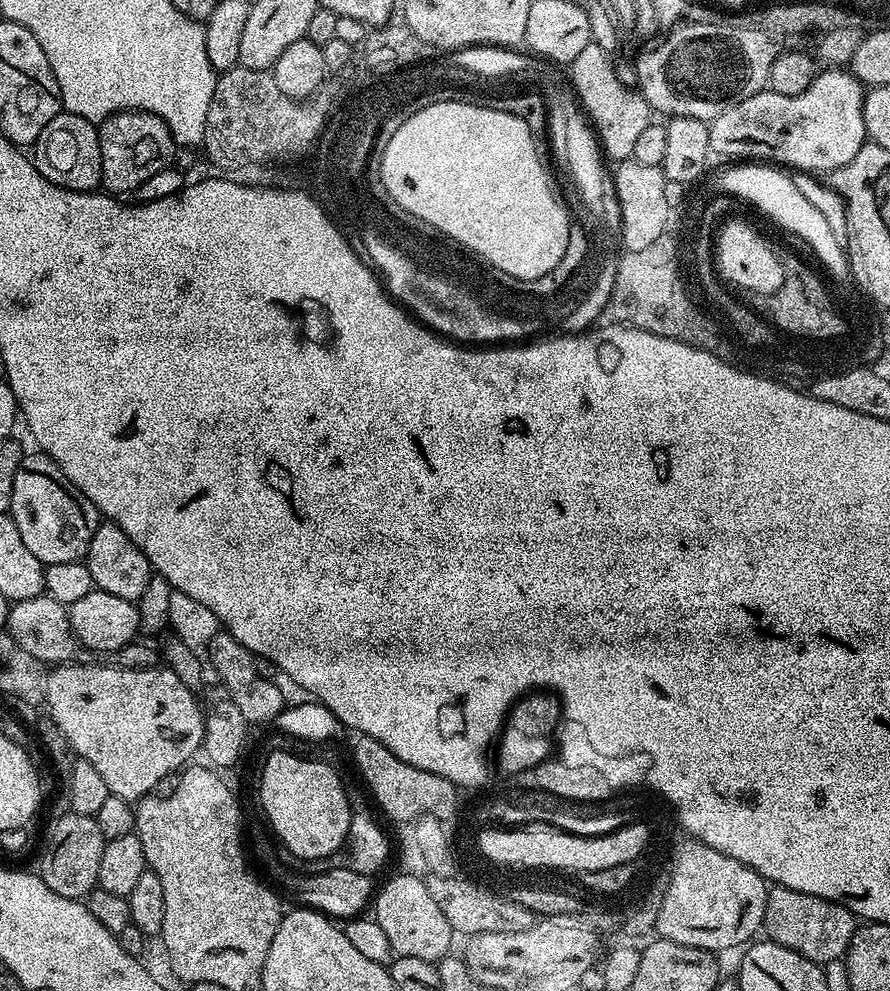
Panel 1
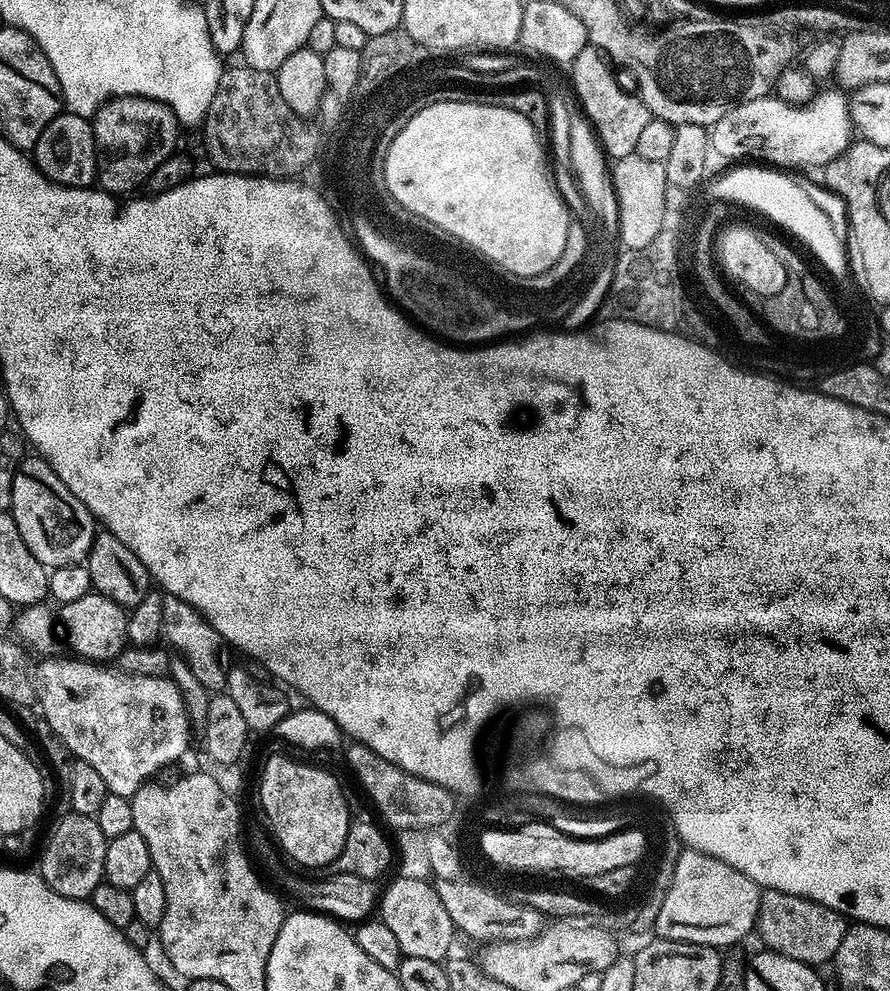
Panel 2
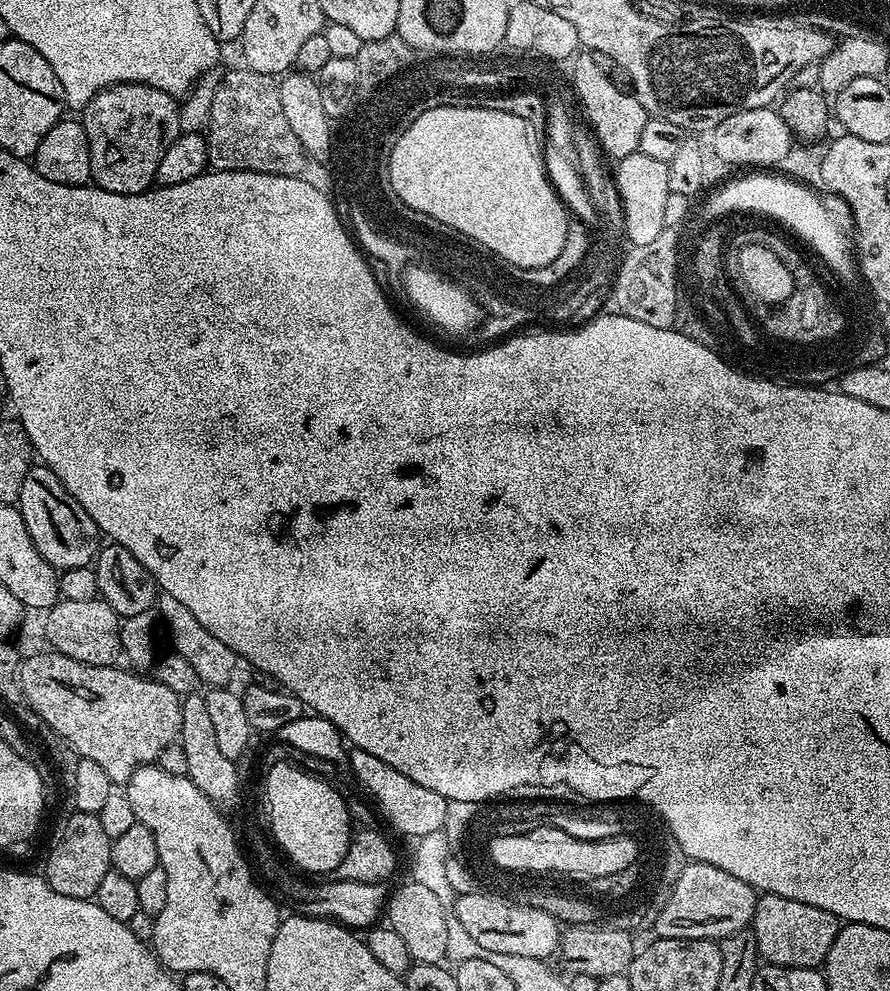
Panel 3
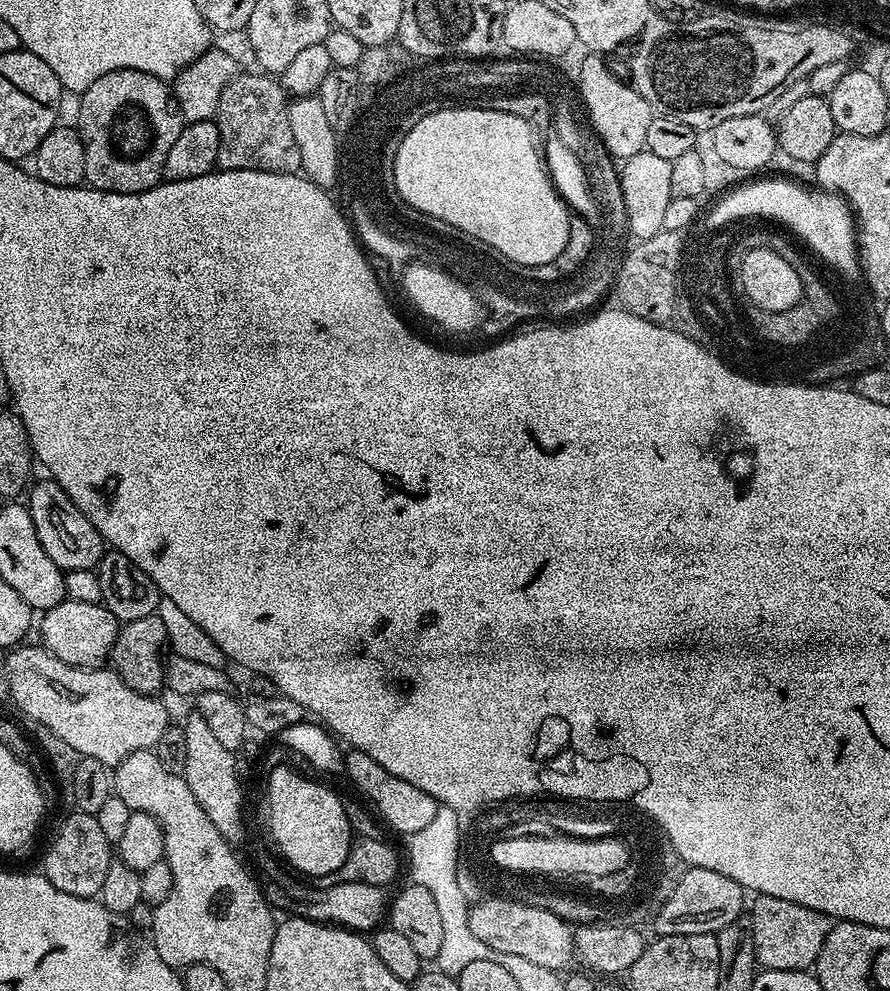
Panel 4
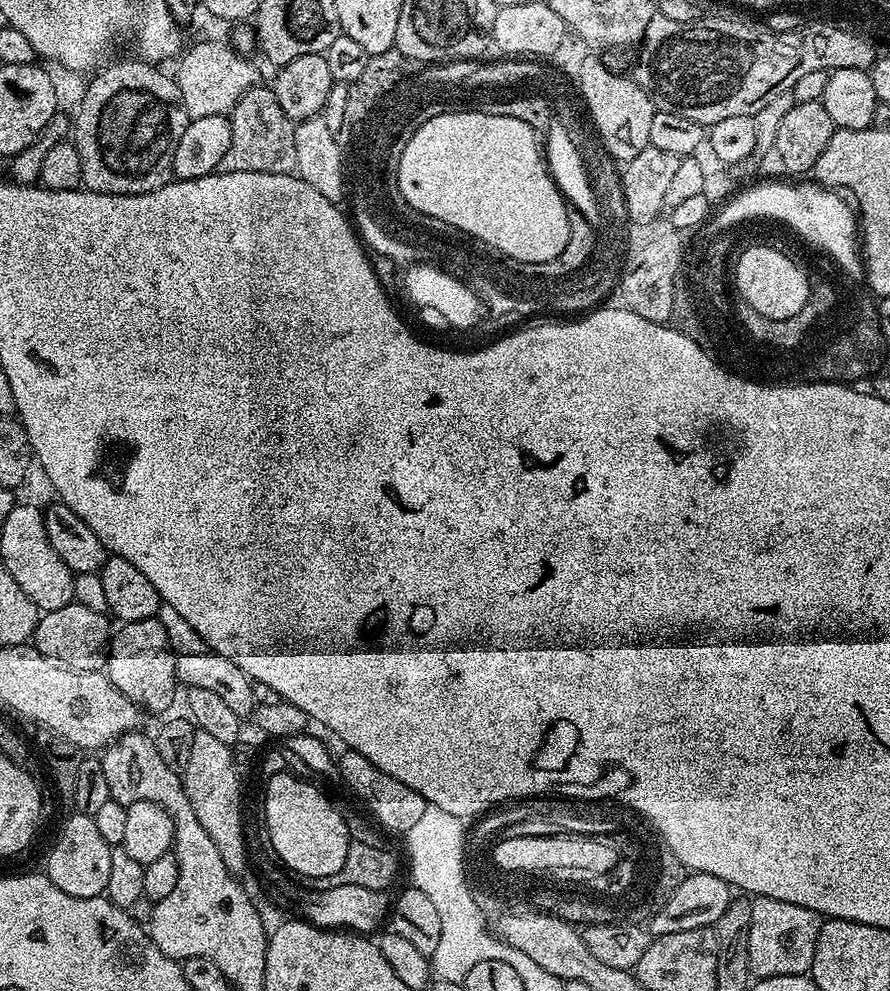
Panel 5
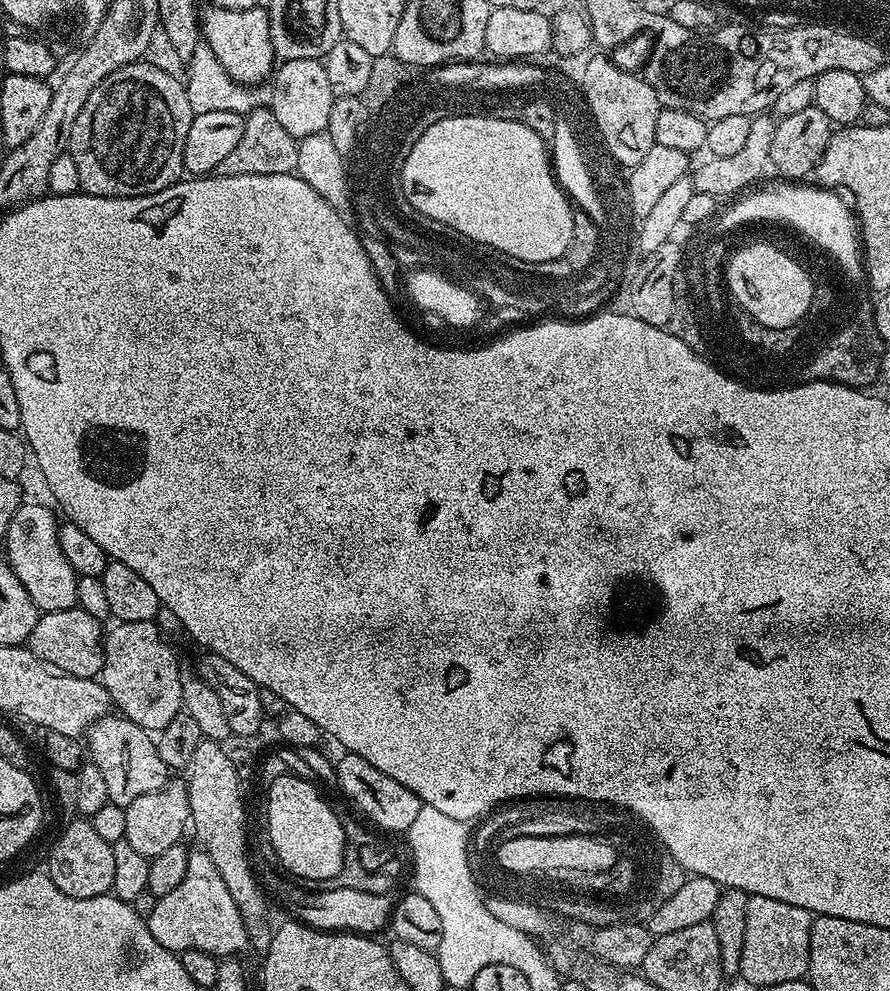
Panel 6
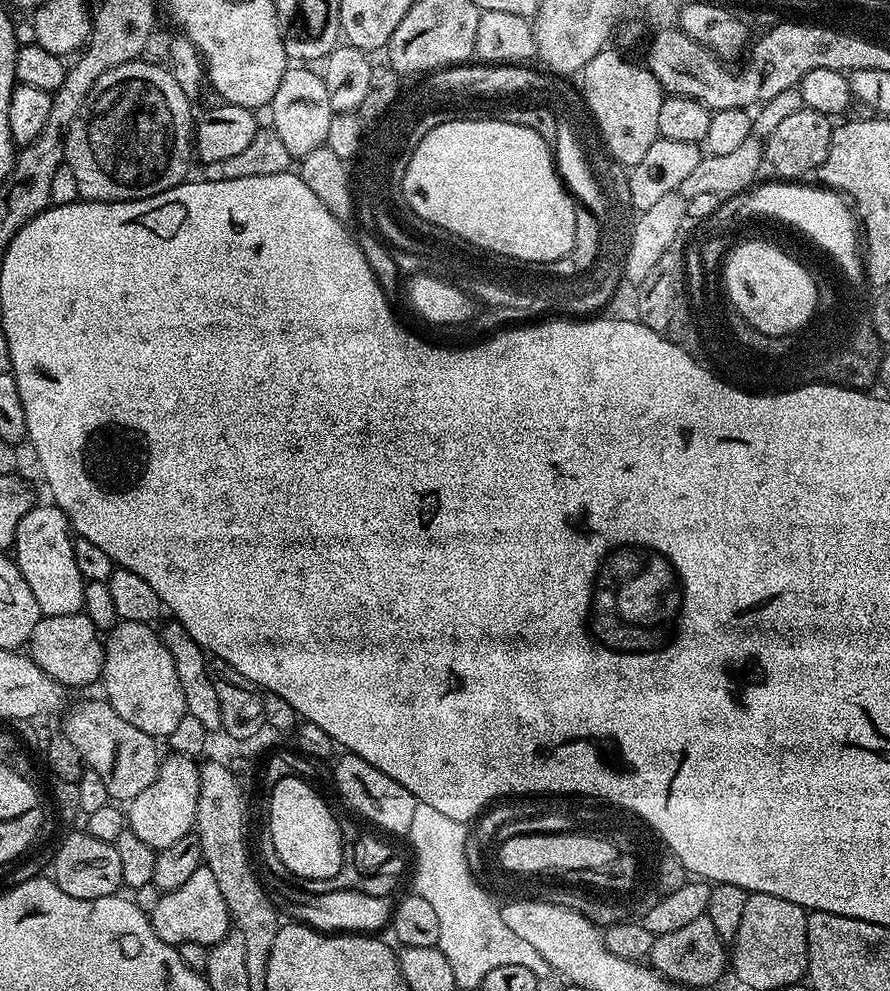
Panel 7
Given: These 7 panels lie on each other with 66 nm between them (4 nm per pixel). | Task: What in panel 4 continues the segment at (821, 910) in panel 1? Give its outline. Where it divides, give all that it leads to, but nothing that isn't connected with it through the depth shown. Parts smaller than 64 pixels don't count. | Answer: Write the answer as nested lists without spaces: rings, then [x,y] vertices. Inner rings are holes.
[[[757,895],[751,901],[750,917],[753,924],[754,954],[757,965],[764,970],[802,972],[811,969],[822,951],[822,944],[830,933],[833,921],[818,910],[786,902],[786,898]]]

